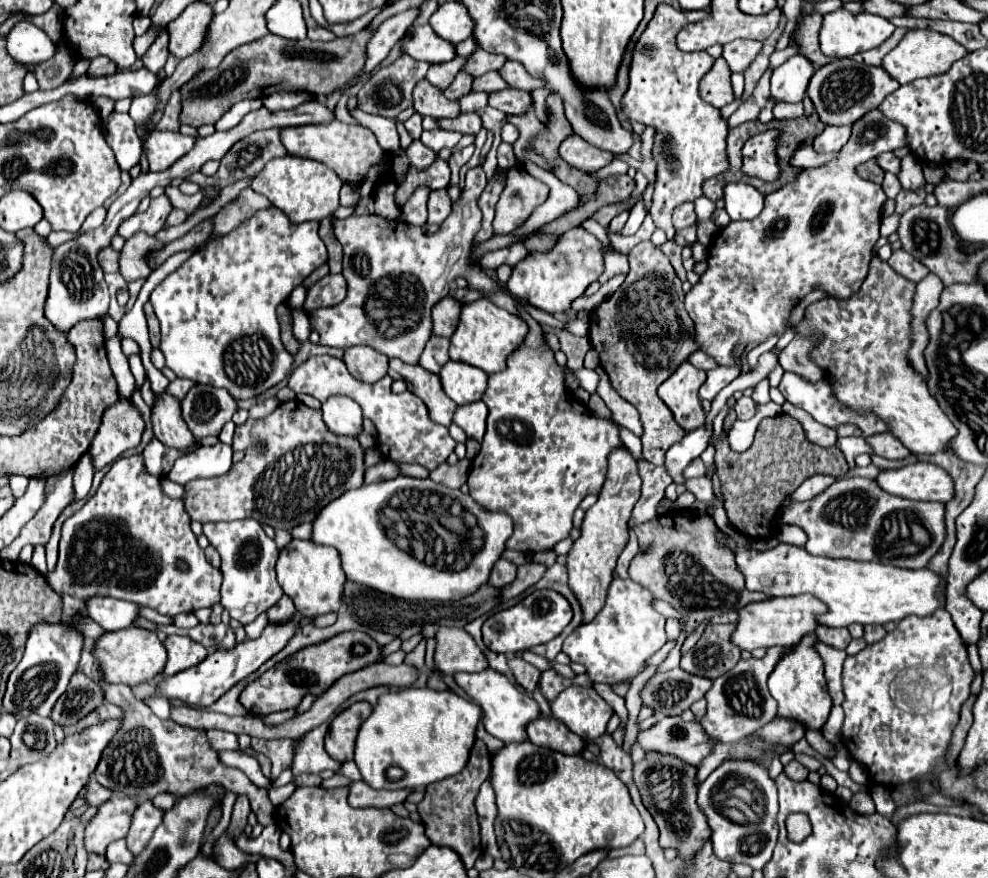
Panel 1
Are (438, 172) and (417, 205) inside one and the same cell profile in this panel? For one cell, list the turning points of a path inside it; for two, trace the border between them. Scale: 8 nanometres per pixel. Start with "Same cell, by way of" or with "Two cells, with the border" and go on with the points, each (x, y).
Two cells, with the border (400, 206), (406, 204), (407, 199), (412, 197), (415, 189), (420, 188), (420, 186), (427, 186), (432, 190)

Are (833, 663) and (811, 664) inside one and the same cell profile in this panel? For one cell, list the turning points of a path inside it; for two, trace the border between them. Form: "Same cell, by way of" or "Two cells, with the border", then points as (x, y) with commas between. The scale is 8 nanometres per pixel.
Two cells, with the border (815, 639), (815, 649), (817, 650), (819, 657), (822, 657), (823, 660), (828, 694), (830, 695), (832, 703), (834, 704)

